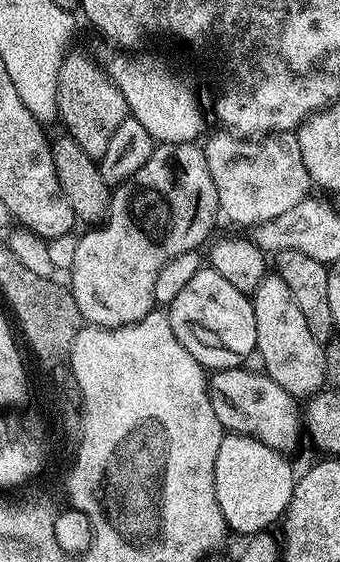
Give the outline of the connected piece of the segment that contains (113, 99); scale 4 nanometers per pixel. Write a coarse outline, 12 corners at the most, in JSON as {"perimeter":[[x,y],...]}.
{"perimeter":[[71,51],[58,120],[92,159],[130,115],[113,75]]}

